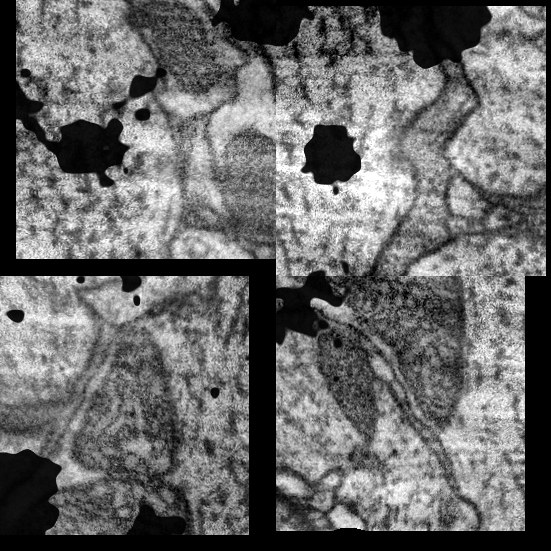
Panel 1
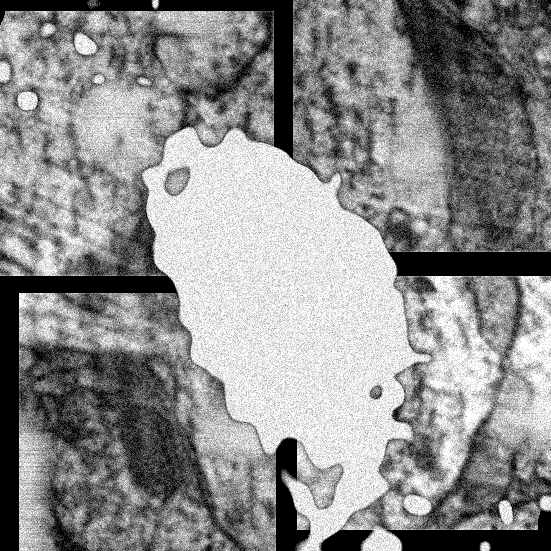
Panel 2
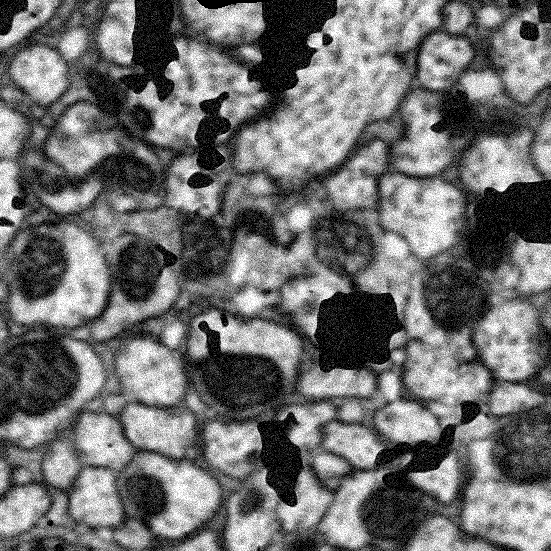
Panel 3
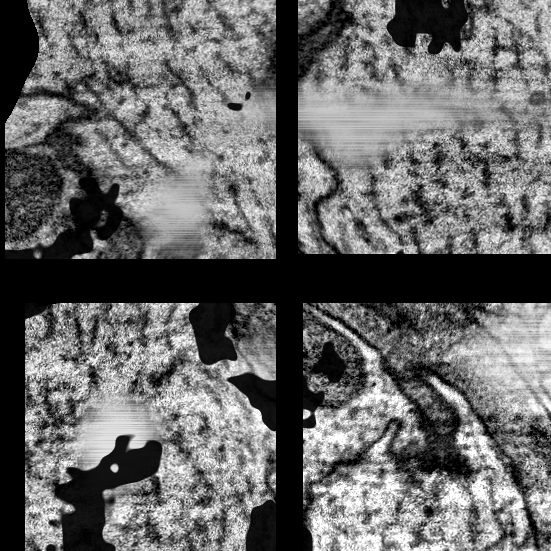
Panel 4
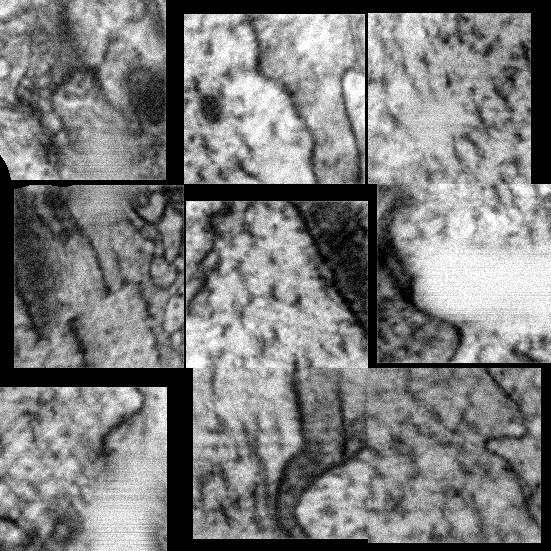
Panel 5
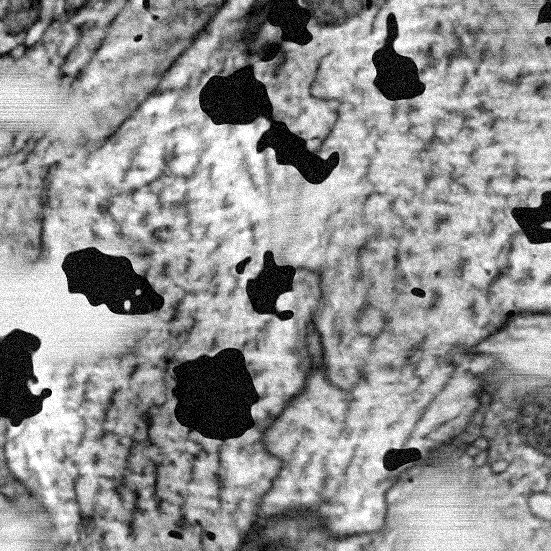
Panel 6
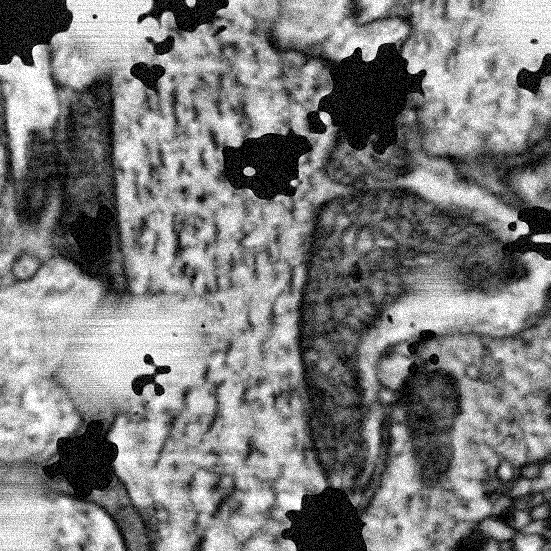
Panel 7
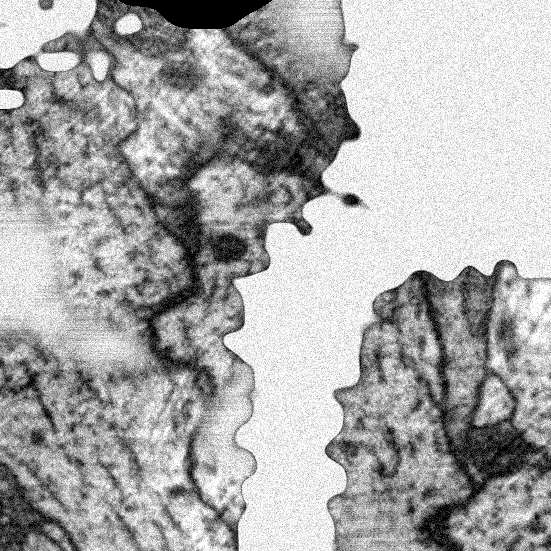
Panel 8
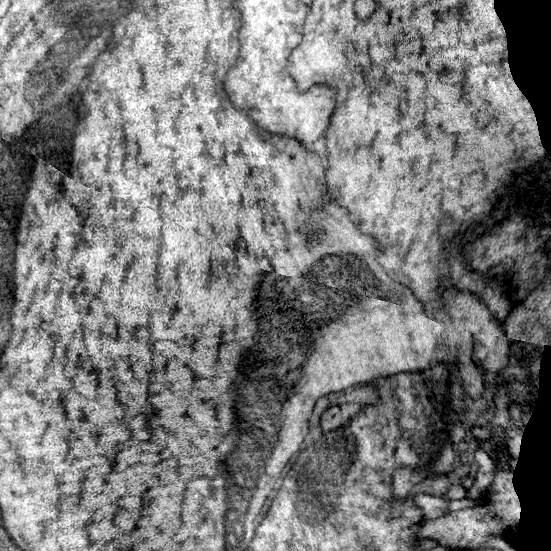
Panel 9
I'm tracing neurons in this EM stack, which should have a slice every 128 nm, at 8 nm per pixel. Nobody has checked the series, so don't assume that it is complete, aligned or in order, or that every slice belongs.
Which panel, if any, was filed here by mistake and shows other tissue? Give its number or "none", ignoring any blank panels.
3

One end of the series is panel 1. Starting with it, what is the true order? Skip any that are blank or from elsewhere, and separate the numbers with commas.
1, 7, 9, 2, 5, 6, 4, 8

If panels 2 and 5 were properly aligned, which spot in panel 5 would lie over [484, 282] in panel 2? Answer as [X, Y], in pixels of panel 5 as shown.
[306, 112]

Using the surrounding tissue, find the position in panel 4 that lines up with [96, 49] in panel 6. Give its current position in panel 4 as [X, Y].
[539, 398]

